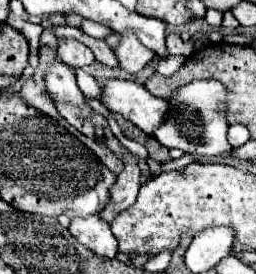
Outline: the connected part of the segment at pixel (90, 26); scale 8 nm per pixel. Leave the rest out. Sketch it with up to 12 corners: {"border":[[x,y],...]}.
{"border":[[81,21],[81,29],[91,37],[101,39],[111,33],[109,27],[89,21]]}

